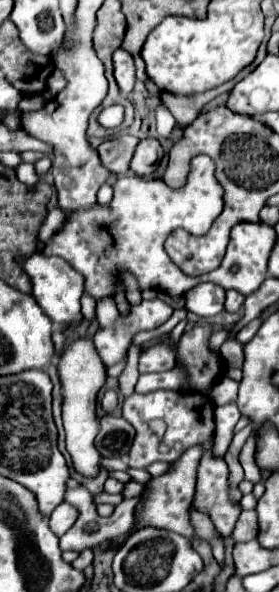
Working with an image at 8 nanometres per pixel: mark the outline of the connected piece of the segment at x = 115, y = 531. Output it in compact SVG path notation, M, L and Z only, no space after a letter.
M77 486L77 488L67 488L65 492L65 502L67 504L73 504L79 512L75 524L67 530L67 534L61 536L61 550L73 550L73 552L83 552L85 548L95 548L111 538L117 538L125 532L129 532L133 528L133 522L135 522L135 506L139 504L139 498L131 498L131 500L123 500L121 504L115 506L115 512L109 516L109 518L101 518L95 510L95 504L93 504L93 498L91 498L91 492L87 492L87 488L83 486Z

